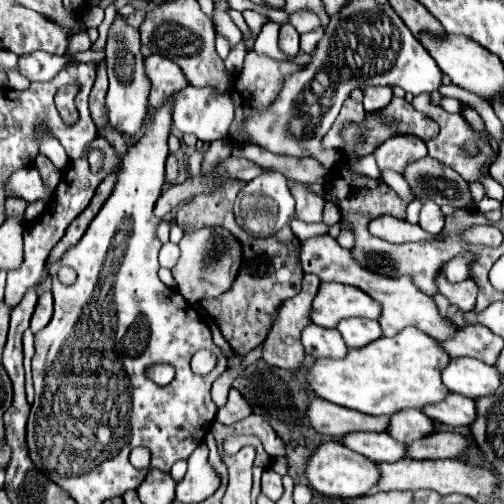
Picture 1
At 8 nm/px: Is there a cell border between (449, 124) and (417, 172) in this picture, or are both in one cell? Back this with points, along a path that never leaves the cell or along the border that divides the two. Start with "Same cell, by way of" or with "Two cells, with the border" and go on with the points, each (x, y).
Two cells, with the border (428, 156), (440, 163), (444, 163), (445, 166), (451, 167), (469, 184)

